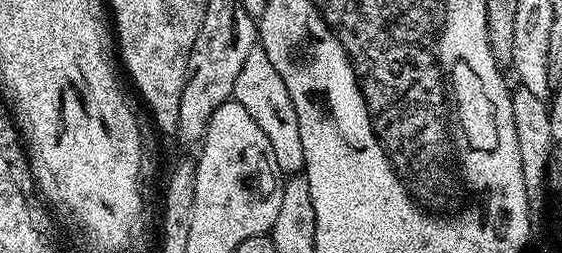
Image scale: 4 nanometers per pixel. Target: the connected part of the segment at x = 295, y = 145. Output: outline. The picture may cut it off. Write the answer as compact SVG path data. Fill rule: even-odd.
M260 43L251 47L243 67L239 71L239 79L235 79L232 100L237 101L247 110L251 119L259 123L263 135L271 142L271 151L275 154L275 163L279 163L282 174L297 175L304 170L303 138L299 136L299 115L295 115L295 103L291 103L291 95L287 91L287 83L279 79L279 71L267 59L267 51L263 51Z

